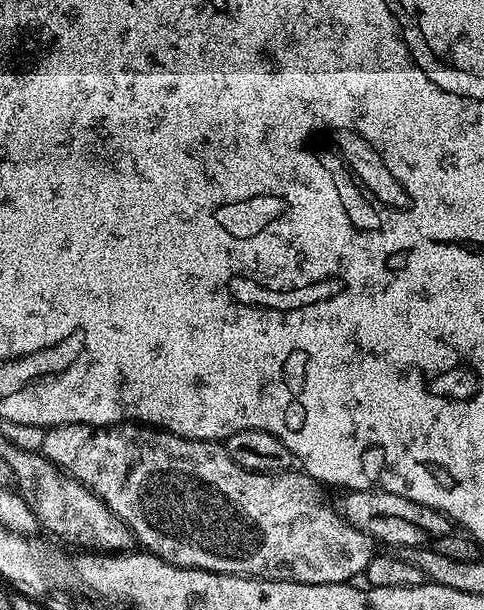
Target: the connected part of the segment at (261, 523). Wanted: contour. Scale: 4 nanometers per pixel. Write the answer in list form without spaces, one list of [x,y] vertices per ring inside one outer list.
[[[137,422],[111,424],[105,428],[93,428],[90,424],[61,424],[46,429],[40,451],[73,480],[79,480],[85,488],[91,488],[130,527],[130,533],[145,551],[159,556],[169,564],[175,564],[177,568],[199,568],[205,572],[222,572],[226,576],[252,576],[264,580],[295,580],[301,584],[345,584],[353,581],[353,576],[361,577],[368,562],[376,554],[375,541],[371,540],[368,534],[356,530],[356,526],[352,526],[342,517],[341,511],[329,512],[322,505],[323,489],[311,476],[301,470],[249,472],[232,462],[221,443],[212,440],[189,440]]]

